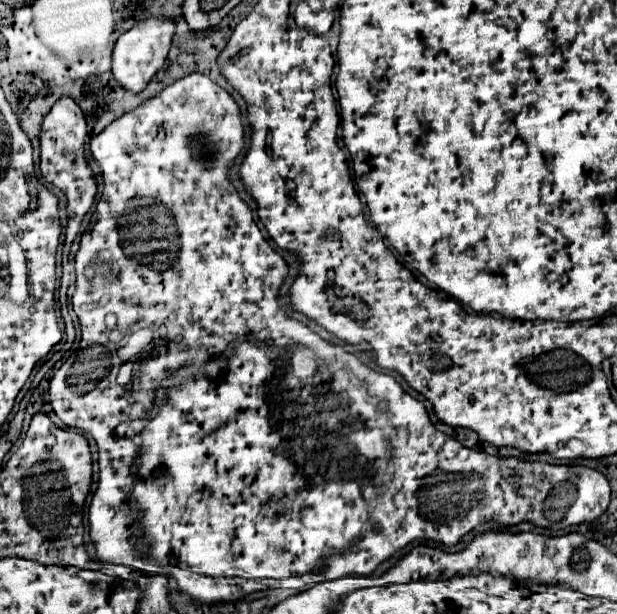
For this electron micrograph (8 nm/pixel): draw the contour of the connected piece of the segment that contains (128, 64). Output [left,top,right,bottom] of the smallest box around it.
[112,17,174,93]

